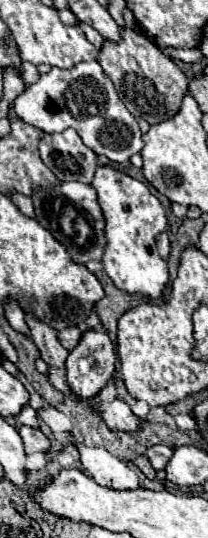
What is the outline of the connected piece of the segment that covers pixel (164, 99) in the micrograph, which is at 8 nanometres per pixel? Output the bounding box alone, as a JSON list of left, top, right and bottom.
[98,28,188,124]

